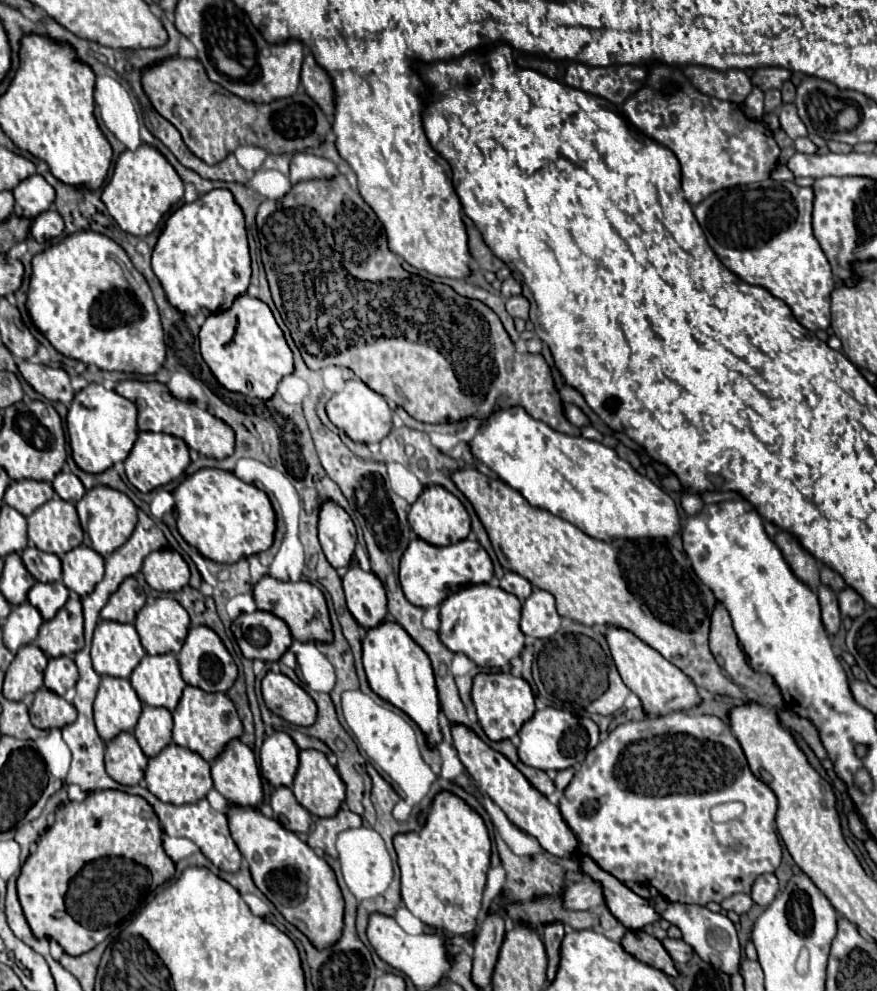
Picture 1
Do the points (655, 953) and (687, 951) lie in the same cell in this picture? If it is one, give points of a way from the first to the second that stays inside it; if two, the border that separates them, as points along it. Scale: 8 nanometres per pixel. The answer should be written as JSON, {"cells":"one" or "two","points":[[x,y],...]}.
{"cells":"two","points":[[662,942],[673,962],[679,967]]}

